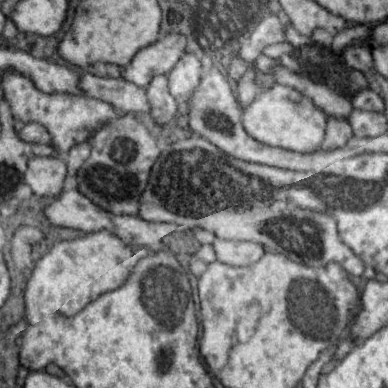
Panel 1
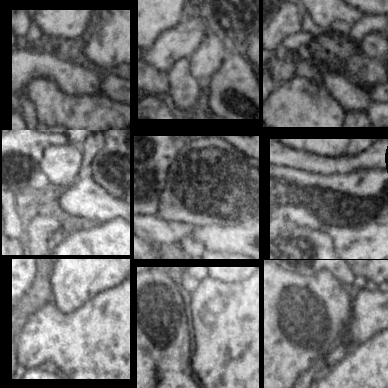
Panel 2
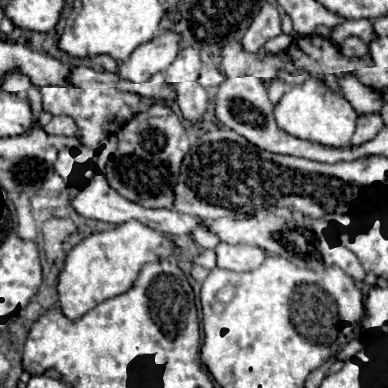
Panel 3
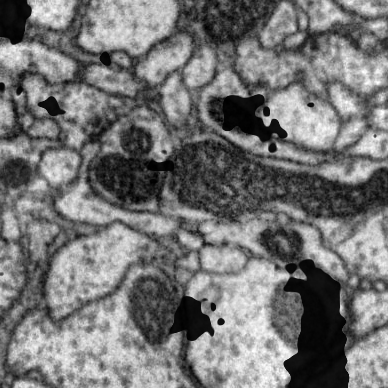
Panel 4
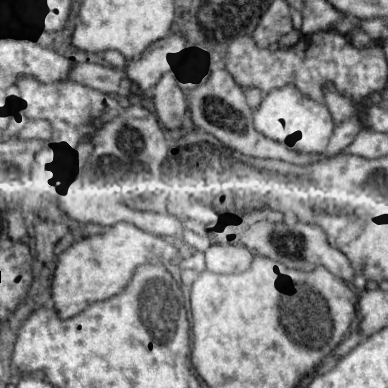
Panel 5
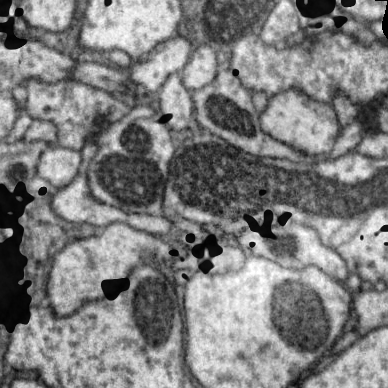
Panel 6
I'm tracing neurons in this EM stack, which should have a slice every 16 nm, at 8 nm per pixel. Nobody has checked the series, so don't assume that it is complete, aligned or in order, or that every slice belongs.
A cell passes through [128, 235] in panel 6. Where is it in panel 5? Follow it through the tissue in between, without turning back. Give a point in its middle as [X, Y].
[94, 269]

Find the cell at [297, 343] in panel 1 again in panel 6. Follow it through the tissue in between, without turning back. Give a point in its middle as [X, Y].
[251, 333]

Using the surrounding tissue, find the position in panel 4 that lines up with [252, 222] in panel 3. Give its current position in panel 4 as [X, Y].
[236, 224]

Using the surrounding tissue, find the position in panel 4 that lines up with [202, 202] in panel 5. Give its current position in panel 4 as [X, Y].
[196, 205]

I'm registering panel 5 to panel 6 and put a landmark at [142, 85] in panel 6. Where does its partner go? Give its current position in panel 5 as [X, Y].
[136, 85]

